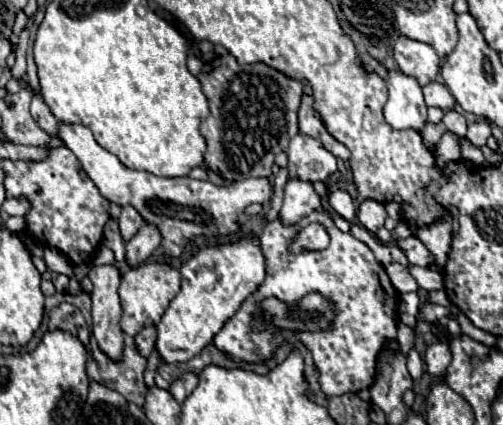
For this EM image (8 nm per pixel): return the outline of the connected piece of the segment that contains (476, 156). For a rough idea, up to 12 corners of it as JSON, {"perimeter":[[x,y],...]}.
{"perimeter":[[461,138],[461,158],[487,166],[481,150]]}

